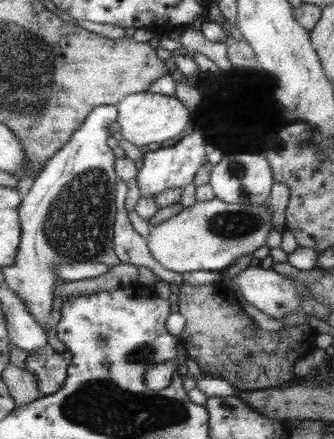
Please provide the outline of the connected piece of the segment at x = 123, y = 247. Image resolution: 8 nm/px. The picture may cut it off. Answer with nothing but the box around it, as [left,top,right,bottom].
[114,180,184,286]

